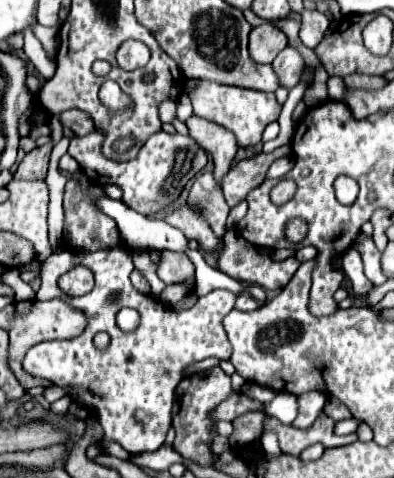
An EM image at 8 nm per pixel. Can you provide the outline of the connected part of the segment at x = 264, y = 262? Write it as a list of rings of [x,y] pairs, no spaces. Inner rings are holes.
[[[228,230],[222,238],[222,246],[218,250],[218,264],[216,268],[224,274],[228,274],[234,280],[242,280],[246,284],[258,284],[266,290],[282,290],[288,280],[294,276],[294,272],[300,268],[300,262],[292,256],[282,262],[274,262],[268,254],[258,254],[252,244],[248,244],[244,238],[238,236],[236,230]]]

